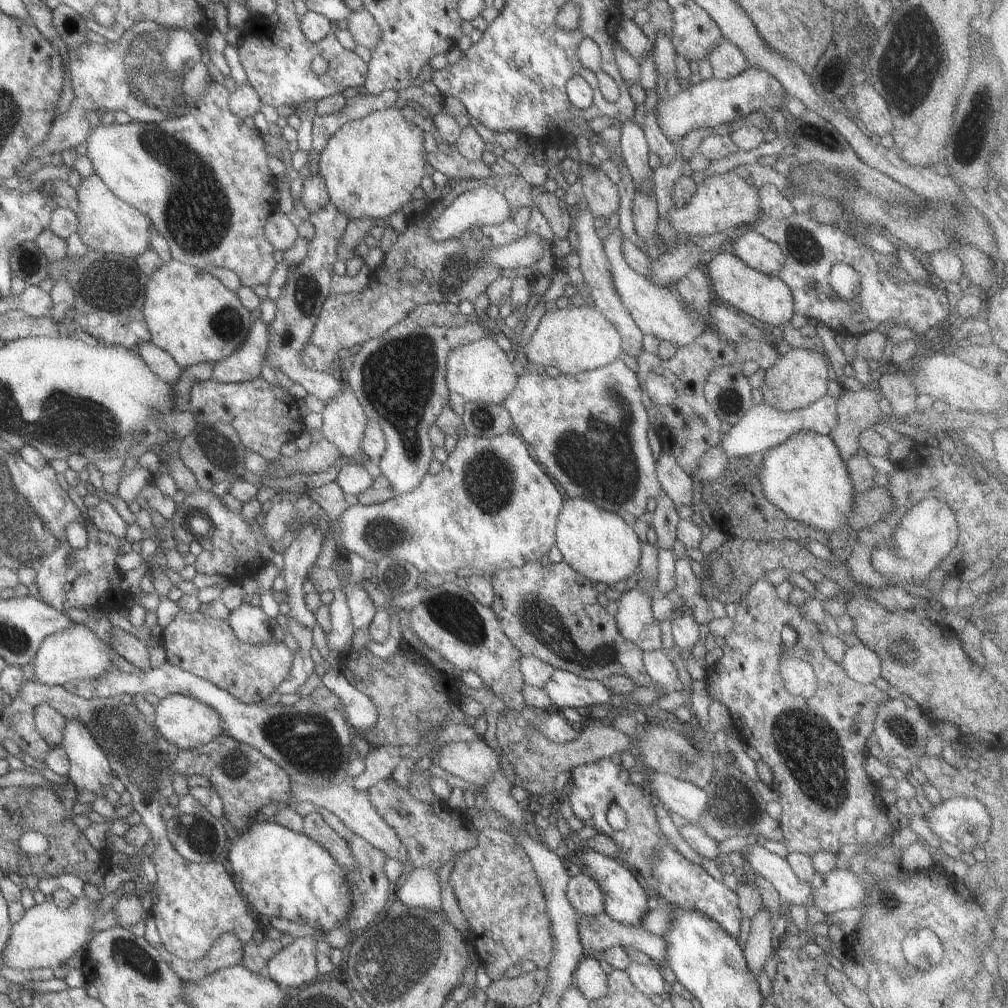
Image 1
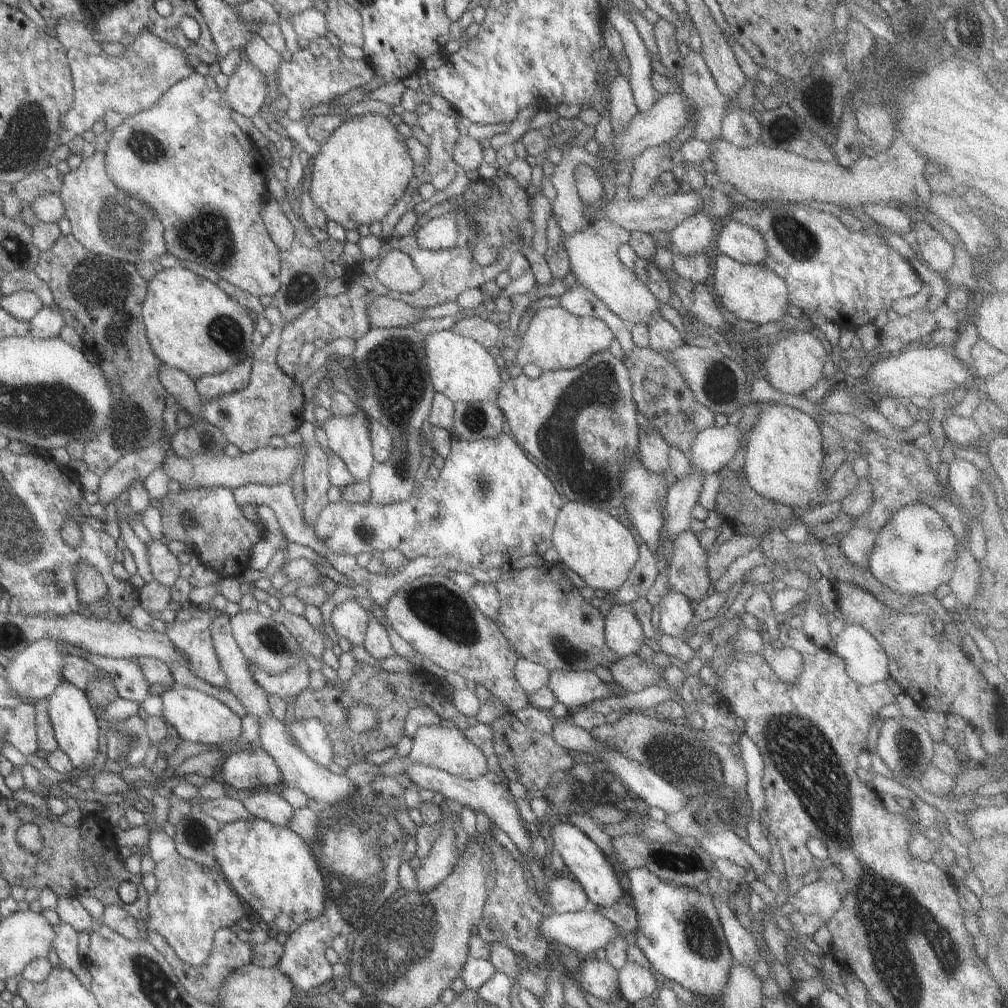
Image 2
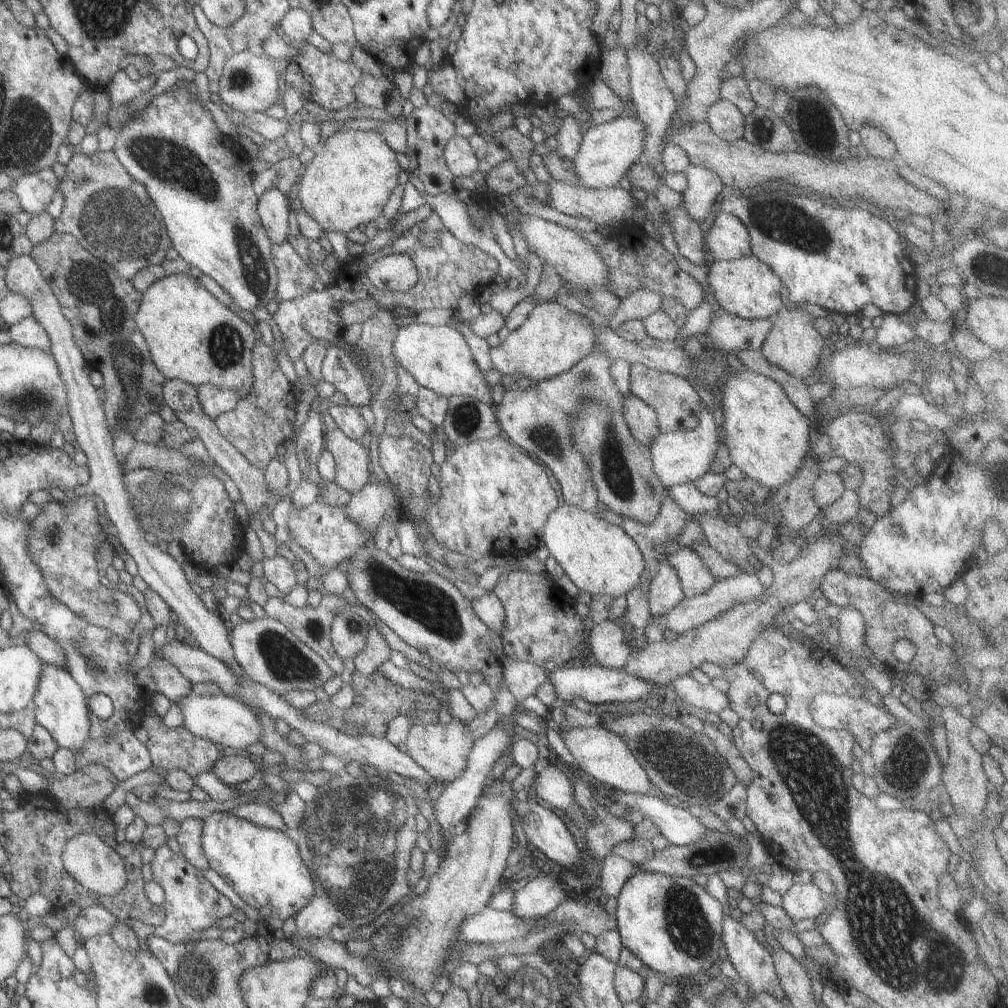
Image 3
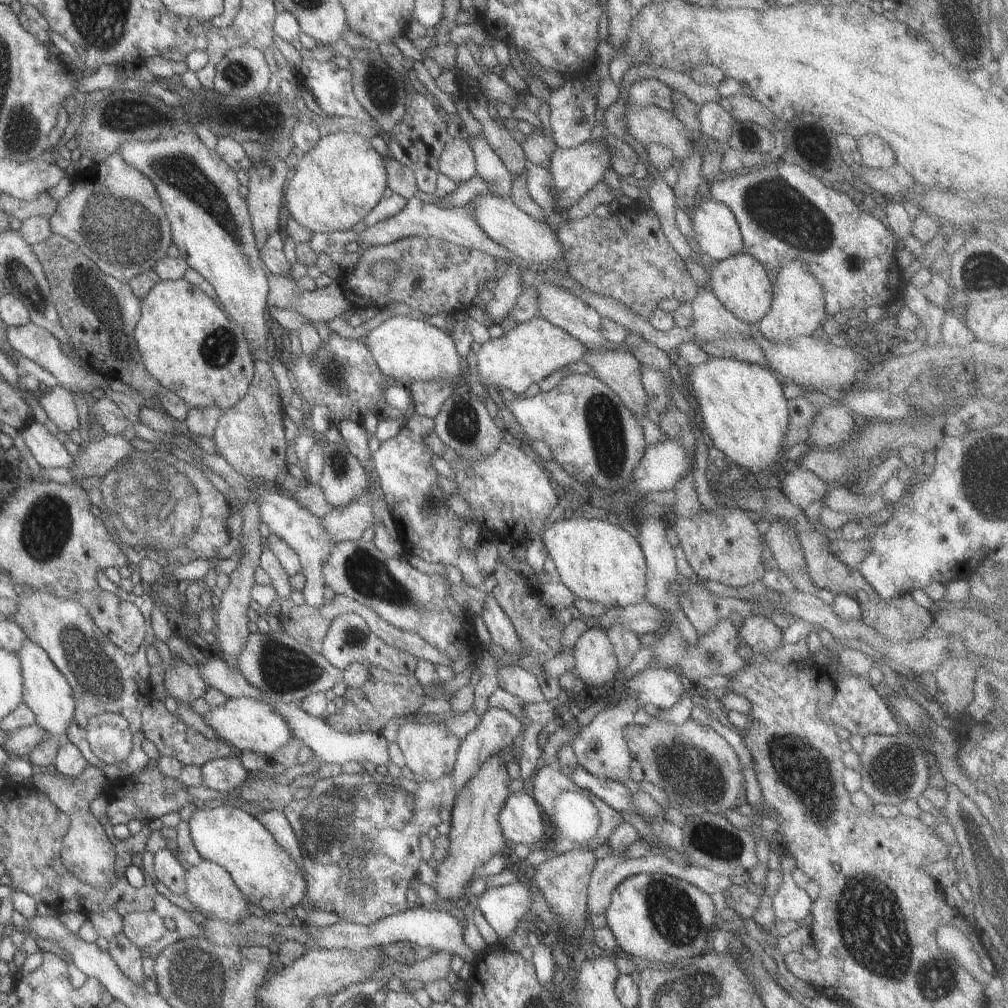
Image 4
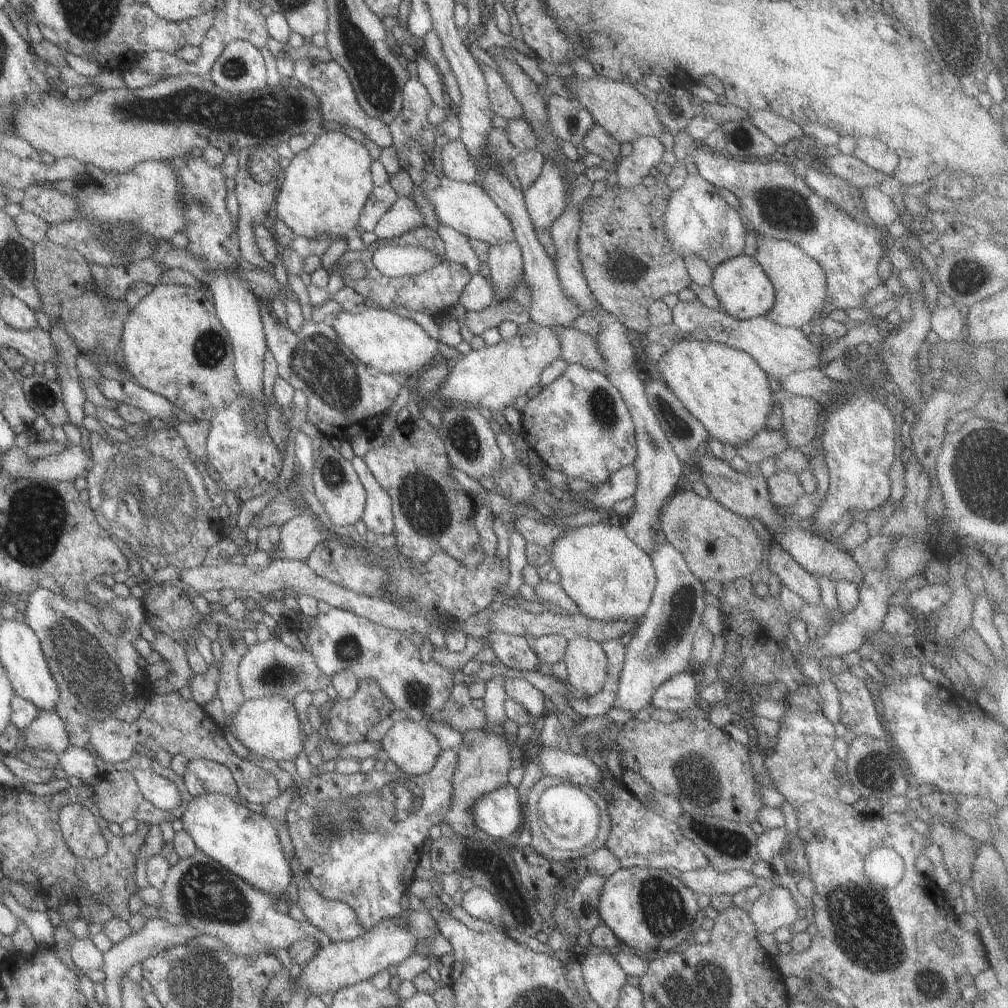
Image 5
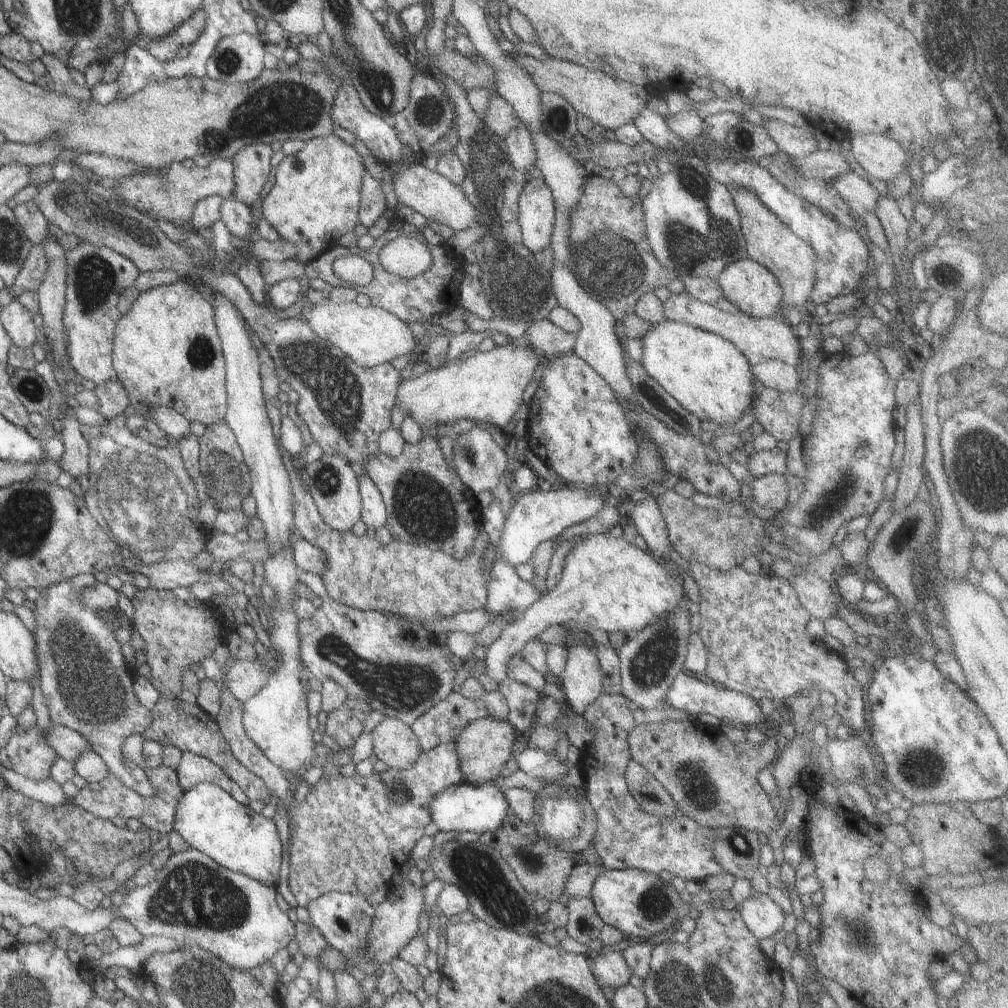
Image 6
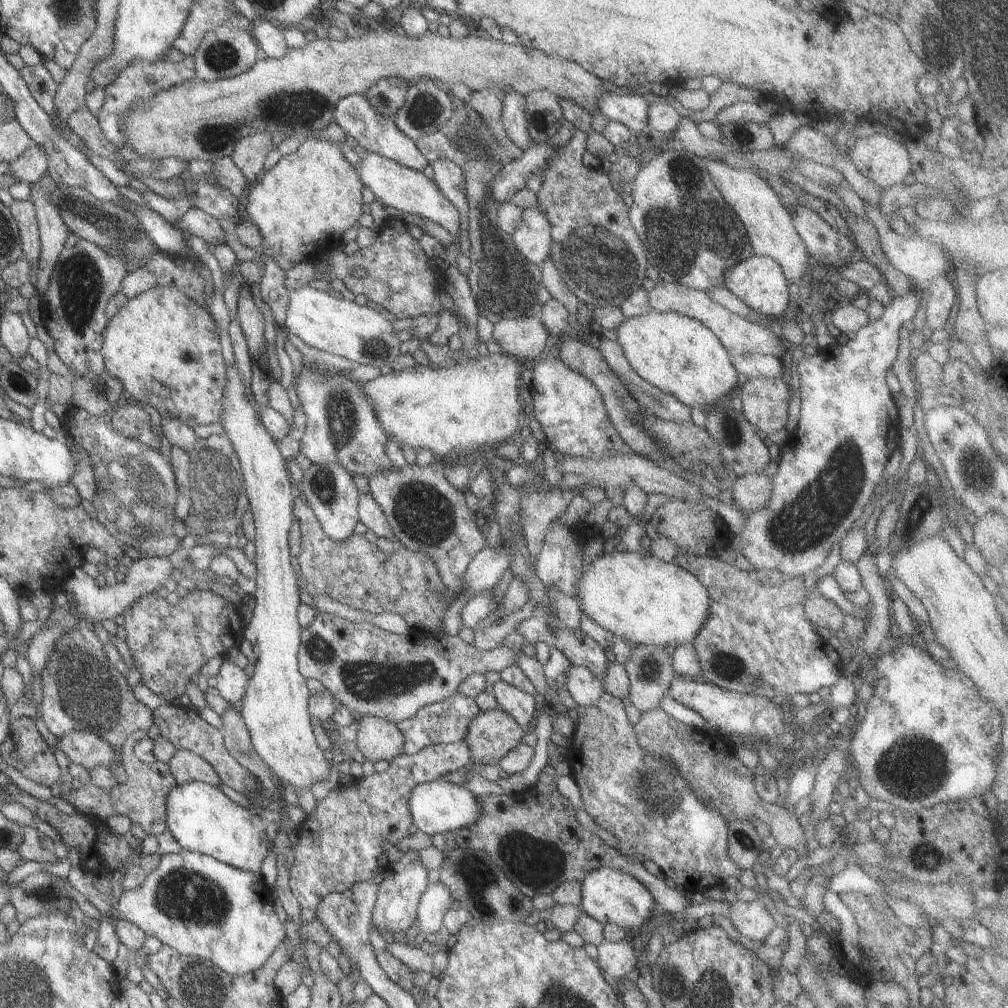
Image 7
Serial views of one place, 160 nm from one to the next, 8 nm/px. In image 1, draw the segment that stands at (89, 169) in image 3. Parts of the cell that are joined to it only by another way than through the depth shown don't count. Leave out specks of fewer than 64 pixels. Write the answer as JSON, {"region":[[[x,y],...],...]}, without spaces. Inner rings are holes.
{"region":[[[95,173],[81,178],[79,188],[74,191],[79,205],[79,210],[75,213],[78,222],[76,233],[91,251],[117,253],[133,259],[143,249],[150,247],[147,232],[151,225],[150,220],[135,207],[125,204],[107,190]]]}

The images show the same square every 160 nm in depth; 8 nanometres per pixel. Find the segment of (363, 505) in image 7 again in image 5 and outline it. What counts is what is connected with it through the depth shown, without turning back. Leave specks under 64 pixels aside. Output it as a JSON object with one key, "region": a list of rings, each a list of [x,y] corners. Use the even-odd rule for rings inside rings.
{"region":[[[355,455],[350,461],[366,496],[360,520],[363,521],[366,530],[370,530],[376,536],[392,535],[394,522],[389,496],[373,478],[361,457]]]}

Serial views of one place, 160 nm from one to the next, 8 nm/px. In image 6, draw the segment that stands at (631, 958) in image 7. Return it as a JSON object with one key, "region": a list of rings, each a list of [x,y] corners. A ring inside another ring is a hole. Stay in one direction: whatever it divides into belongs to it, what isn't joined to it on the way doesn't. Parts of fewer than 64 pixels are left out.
{"region":[[[603,952],[590,957],[590,971],[601,986],[622,987],[628,985],[633,974],[619,952]]]}

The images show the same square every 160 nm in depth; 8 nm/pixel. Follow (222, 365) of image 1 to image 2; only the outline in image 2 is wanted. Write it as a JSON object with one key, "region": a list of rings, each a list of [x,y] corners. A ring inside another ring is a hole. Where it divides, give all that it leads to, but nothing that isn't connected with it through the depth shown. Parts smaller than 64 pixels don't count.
{"region":[[[250,354],[219,374],[200,376],[194,382],[201,399],[212,399],[243,388],[250,379]]]}

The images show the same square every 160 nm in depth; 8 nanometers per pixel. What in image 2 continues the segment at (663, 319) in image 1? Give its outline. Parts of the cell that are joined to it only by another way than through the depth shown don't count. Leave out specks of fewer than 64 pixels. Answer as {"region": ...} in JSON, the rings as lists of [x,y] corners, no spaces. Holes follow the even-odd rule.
{"region":[[[599,219],[578,233],[565,235],[562,232],[562,237],[570,273],[574,276],[575,283],[590,290],[615,316],[630,325],[646,327],[657,316],[661,317],[657,312],[661,306],[660,302],[654,294],[651,294],[645,283],[641,282],[615,255],[619,246],[628,242],[630,231],[614,225],[609,219]]]}

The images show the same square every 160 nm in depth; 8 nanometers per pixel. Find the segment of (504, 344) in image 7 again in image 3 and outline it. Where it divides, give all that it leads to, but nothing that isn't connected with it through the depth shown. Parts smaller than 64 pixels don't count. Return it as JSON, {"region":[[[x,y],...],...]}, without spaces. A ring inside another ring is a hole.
{"region":[[[634,395],[622,396],[622,401],[624,405],[621,414],[631,436],[643,446],[648,447],[659,432],[656,425],[656,414],[650,406]]]}

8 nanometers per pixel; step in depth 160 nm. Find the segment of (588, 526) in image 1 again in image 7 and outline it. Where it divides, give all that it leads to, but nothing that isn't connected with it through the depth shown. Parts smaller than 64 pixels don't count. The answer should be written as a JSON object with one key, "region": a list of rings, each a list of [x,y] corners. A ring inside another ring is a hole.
{"region":[[[611,545],[593,562],[584,563],[575,584],[575,599],[580,612],[629,646],[653,644],[661,648],[691,643],[713,604],[707,588],[687,570]]]}

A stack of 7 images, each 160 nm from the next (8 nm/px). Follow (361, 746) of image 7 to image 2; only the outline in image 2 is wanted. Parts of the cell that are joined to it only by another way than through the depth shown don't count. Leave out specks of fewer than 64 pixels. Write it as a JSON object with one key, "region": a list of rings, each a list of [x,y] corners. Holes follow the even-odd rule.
{"region":[[[439,724],[419,727],[411,737],[410,751],[407,756],[397,759],[396,764],[400,769],[405,769],[412,764],[425,765],[467,780],[481,777],[488,771],[486,756],[478,746],[471,744],[455,726],[448,729]]]}

